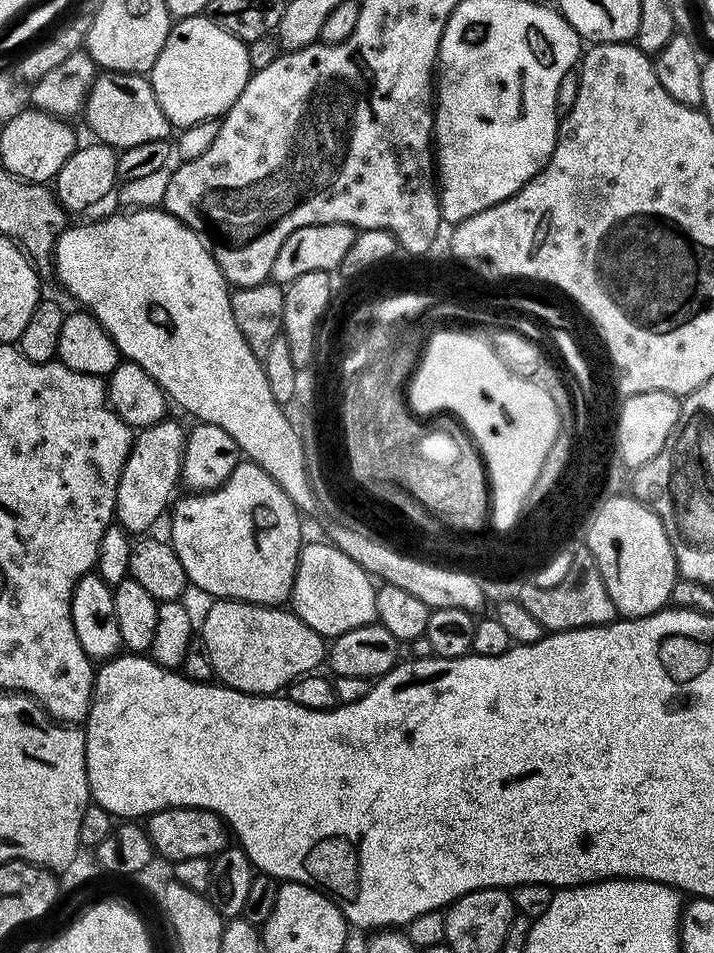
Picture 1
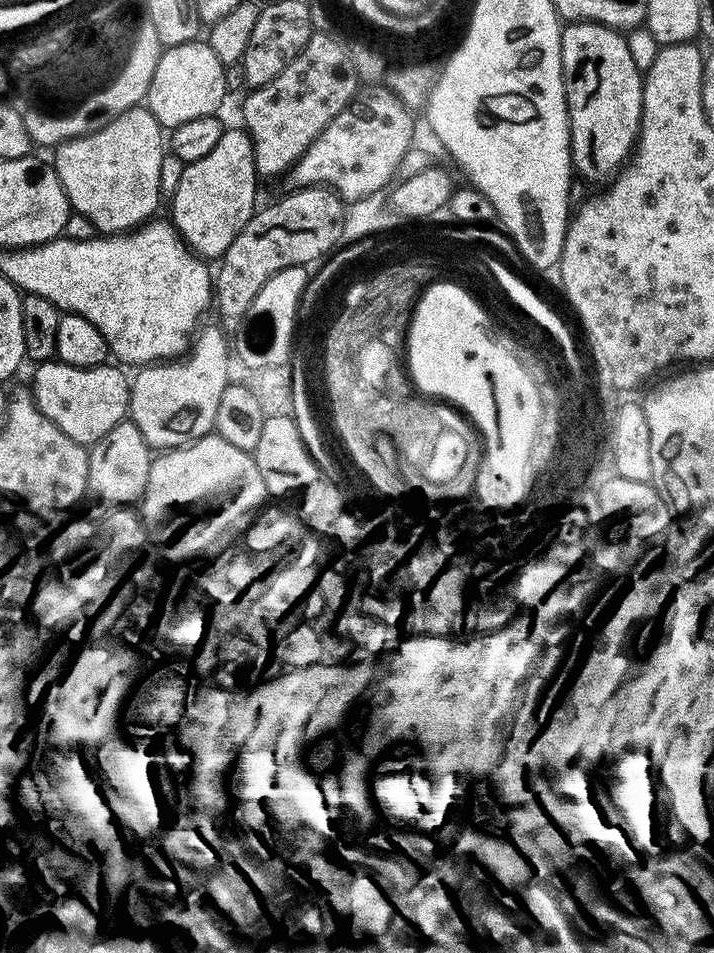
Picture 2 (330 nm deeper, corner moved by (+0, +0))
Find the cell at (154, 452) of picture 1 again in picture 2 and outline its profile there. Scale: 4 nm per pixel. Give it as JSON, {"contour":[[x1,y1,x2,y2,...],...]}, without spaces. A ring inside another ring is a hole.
{"contour":[[219,327,206,328,193,339,190,351,183,358,149,364,141,367,137,376,131,377,128,416,138,426,138,430,142,430,142,438,146,438,148,447,153,450,183,448,209,435,216,427,214,414,218,414,222,390,226,390,229,384,226,362,230,353,230,340]]}

